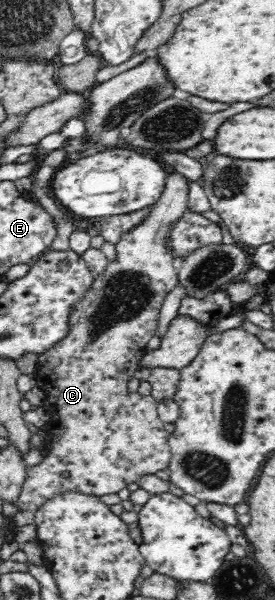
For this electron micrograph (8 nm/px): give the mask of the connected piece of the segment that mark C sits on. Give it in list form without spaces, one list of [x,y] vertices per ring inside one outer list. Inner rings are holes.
[[[174,172],[165,180],[159,200],[141,224],[123,232],[115,244],[115,258],[108,260],[107,268],[93,275],[91,289],[71,308],[69,330],[61,341],[37,354],[35,382],[45,392],[43,408],[51,419],[42,430],[43,460],[26,467],[26,478],[19,499],[20,511],[37,511],[49,498],[68,491],[95,495],[118,494],[141,477],[167,471],[171,455],[168,438],[170,432],[158,417],[157,402],[152,395],[131,393],[127,387],[139,370],[142,356],[148,352],[147,342],[155,336],[161,303],[178,286],[177,260],[170,248],[170,230],[188,210],[188,183],[183,175]]]

